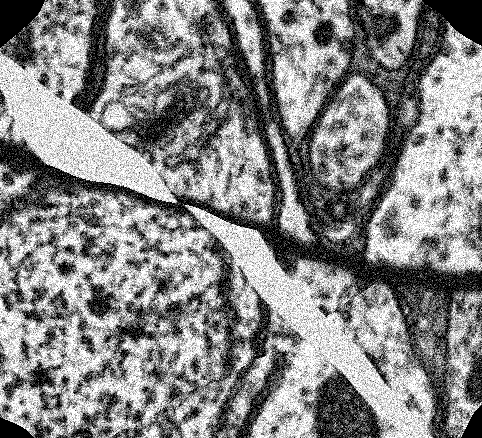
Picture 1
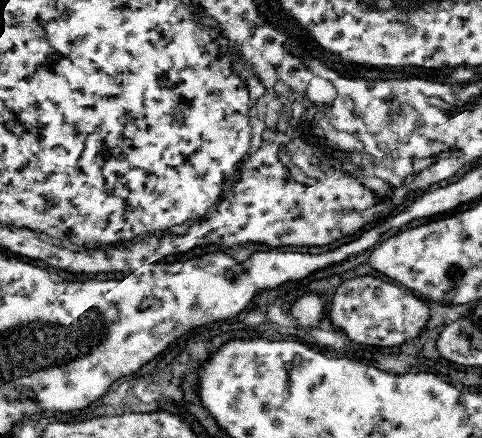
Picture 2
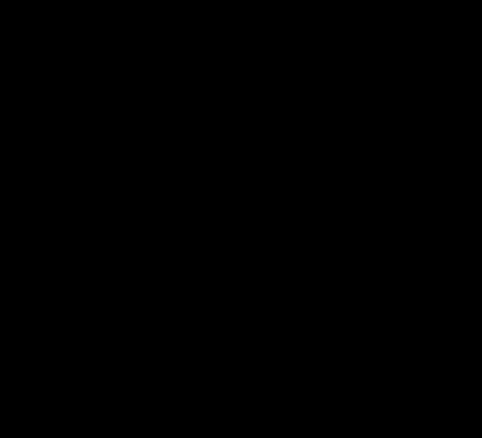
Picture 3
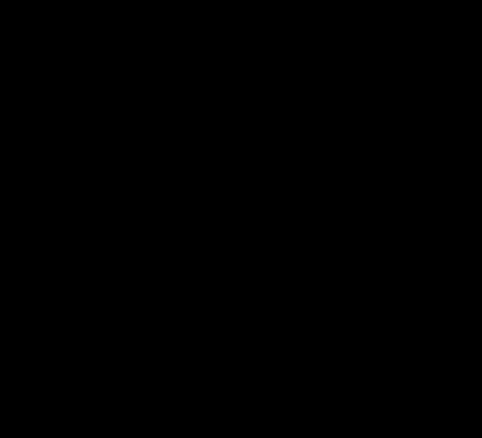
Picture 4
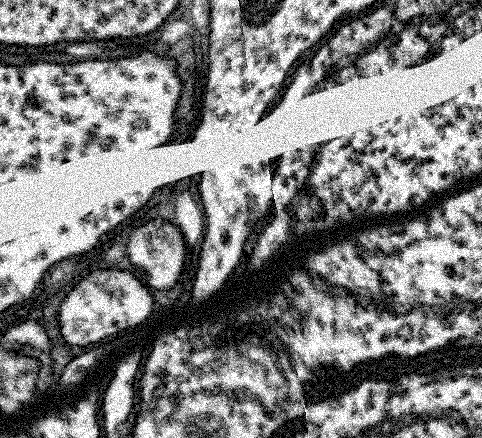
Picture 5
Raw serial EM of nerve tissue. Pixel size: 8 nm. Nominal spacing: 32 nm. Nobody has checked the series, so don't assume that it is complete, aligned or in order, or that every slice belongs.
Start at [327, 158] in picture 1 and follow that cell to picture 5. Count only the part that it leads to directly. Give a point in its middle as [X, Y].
[114, 301]

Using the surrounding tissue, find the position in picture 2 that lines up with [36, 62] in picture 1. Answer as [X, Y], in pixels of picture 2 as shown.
[372, 13]

